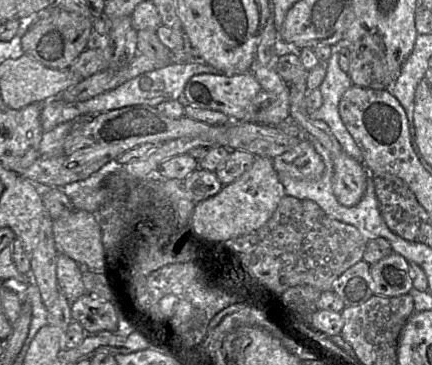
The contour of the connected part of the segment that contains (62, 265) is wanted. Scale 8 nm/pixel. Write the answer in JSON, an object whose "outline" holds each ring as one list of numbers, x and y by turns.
{"outline":[[57,252,56,263,57,285,69,303,86,294,82,281,81,266,69,257]]}

